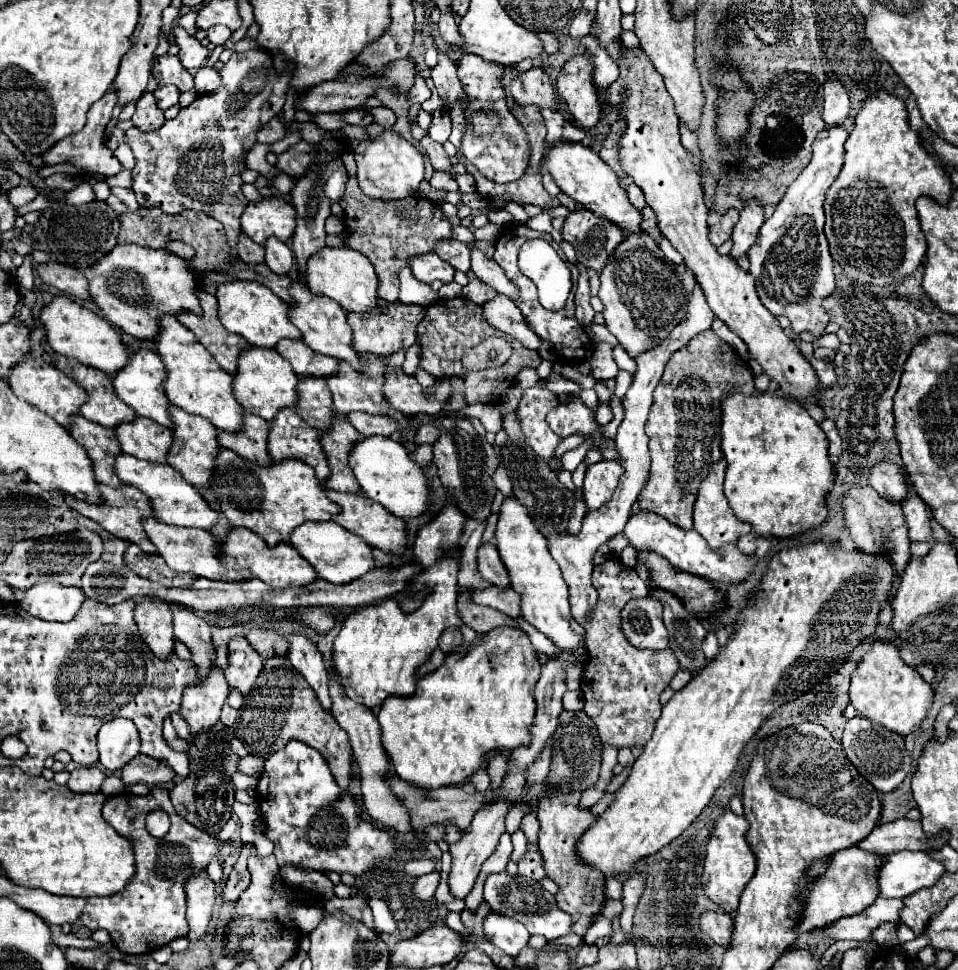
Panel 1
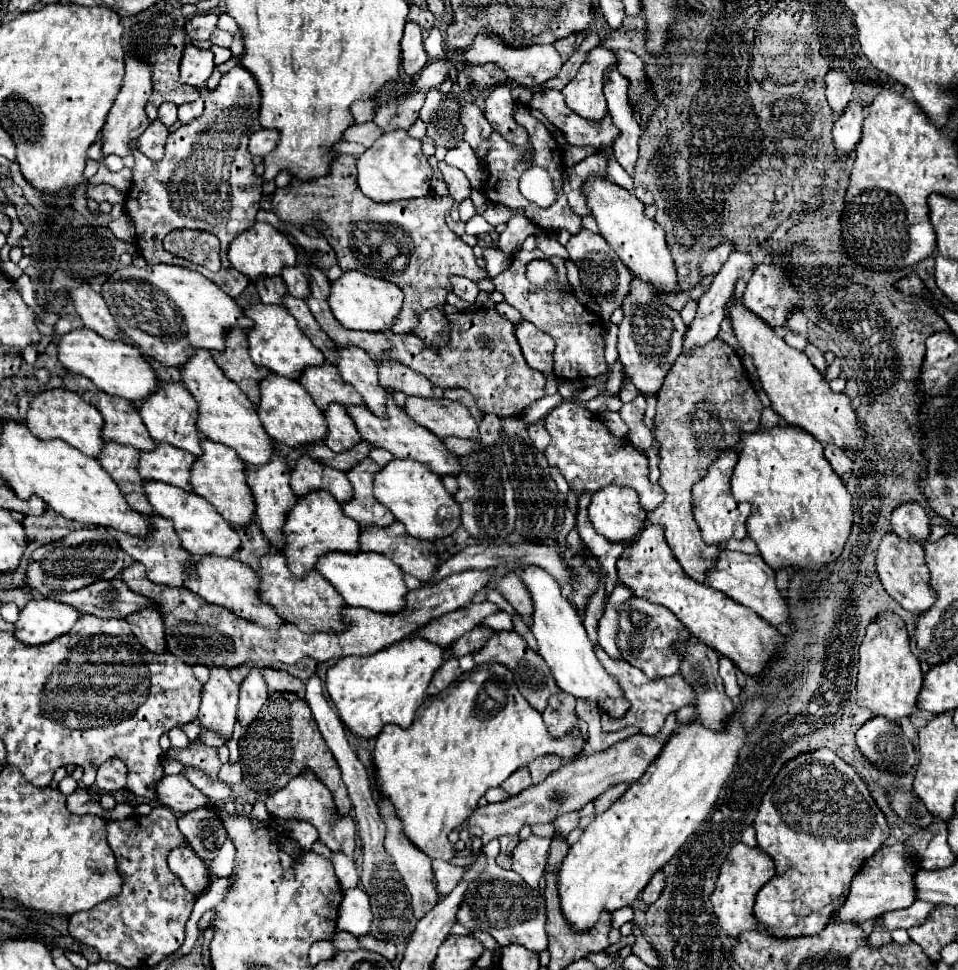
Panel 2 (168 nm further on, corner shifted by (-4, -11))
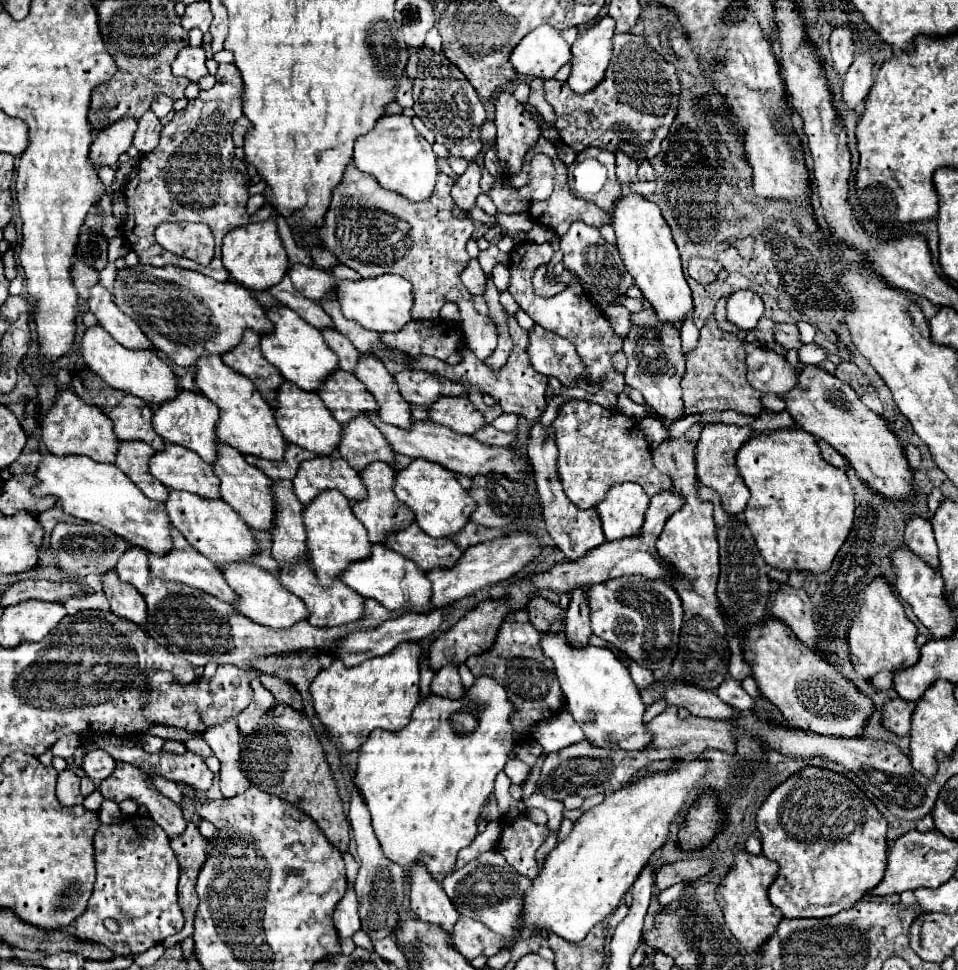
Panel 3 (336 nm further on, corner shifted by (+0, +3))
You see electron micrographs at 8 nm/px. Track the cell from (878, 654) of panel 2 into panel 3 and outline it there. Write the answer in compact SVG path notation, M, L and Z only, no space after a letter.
M874 577L868 583L868 589L860 593L858 613L852 619L852 627L848 631L848 645L850 645L850 659L858 675L864 679L872 679L878 671L900 671L912 667L918 661L918 645L916 645L918 629L906 617L904 605L890 589L886 577Z

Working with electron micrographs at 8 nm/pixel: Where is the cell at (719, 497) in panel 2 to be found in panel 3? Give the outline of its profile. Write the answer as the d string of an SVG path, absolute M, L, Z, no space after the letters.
M710 423L710 425L704 425L700 441L696 445L696 475L704 485L708 485L720 493L726 513L736 513L736 515L742 513L750 499L750 491L744 485L744 481L736 469L736 453L750 437L752 437L752 429L748 429L748 427Z

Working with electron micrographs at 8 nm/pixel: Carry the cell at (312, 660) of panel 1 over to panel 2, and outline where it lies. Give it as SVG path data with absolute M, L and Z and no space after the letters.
M314 673L306 681L306 701L308 701L310 709L312 709L312 717L316 719L316 725L320 729L322 737L326 739L330 751L334 753L334 757L336 757L336 761L340 765L342 781L346 783L350 799L352 799L352 805L354 805L354 817L356 817L356 823L358 823L358 835L360 835L362 847L364 847L364 863L362 863L360 881L362 881L362 889L370 897L370 905L372 905L372 911L374 911L374 923L372 923L370 933L374 937L378 937L378 939L384 939L384 941L406 943L408 937L412 935L414 927L416 927L416 919L412 915L410 895L408 895L408 889L406 889L400 873L396 871L396 867L392 863L392 857L384 849L384 823L382 823L378 807L376 807L376 803L372 799L370 781L368 781L366 769L358 761L354 749L348 745L348 739L346 739L346 733L344 733L344 725L340 723L336 711L330 707L328 699L324 697L324 689L322 689L322 681L320 681L318 673Z

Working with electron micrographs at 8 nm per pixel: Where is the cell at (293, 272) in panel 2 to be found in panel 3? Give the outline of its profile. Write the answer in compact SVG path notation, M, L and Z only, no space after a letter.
M292 265L288 275L290 275L292 283L296 285L296 289L314 303L318 303L320 297L328 297L328 289L332 289L332 293L336 293L338 281L324 269Z

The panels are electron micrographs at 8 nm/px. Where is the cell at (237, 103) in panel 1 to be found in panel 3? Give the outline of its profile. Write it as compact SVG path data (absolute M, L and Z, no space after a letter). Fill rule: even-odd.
M234 63L220 65L216 73L216 85L210 91L200 91L200 97L190 101L184 111L178 111L174 119L162 129L160 143L152 153L140 159L140 173L126 183L128 217L124 223L124 235L138 255L142 265L174 265L180 269L196 269L216 281L228 281L228 271L220 259L220 247L224 235L250 221L246 213L248 201L248 175L242 175L232 167L234 143L232 125L242 115L242 77ZM192 199L192 205L182 201ZM164 221L202 221L210 227L216 239L216 253L208 265L192 263L178 257L158 245L154 231Z

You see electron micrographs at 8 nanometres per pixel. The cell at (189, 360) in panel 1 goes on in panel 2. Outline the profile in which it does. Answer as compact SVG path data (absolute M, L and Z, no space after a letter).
M196 349L194 355L188 359L188 363L184 363L184 367L178 369L182 383L198 403L198 429L208 439L232 447L238 453L238 457L248 465L268 463L268 459L272 457L272 439L264 431L256 415L256 407L248 401L248 397L240 391L240 387L236 387L236 383L232 383L220 371L220 367L216 367L210 351Z

